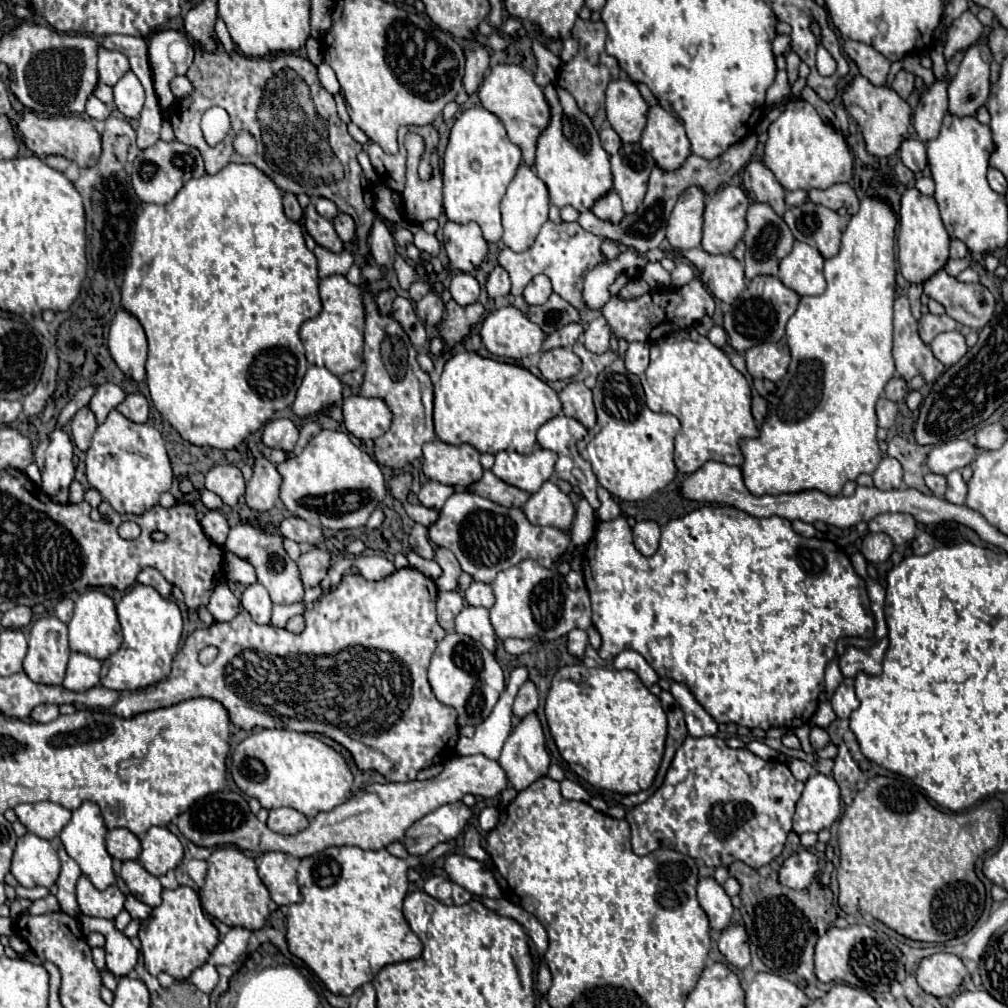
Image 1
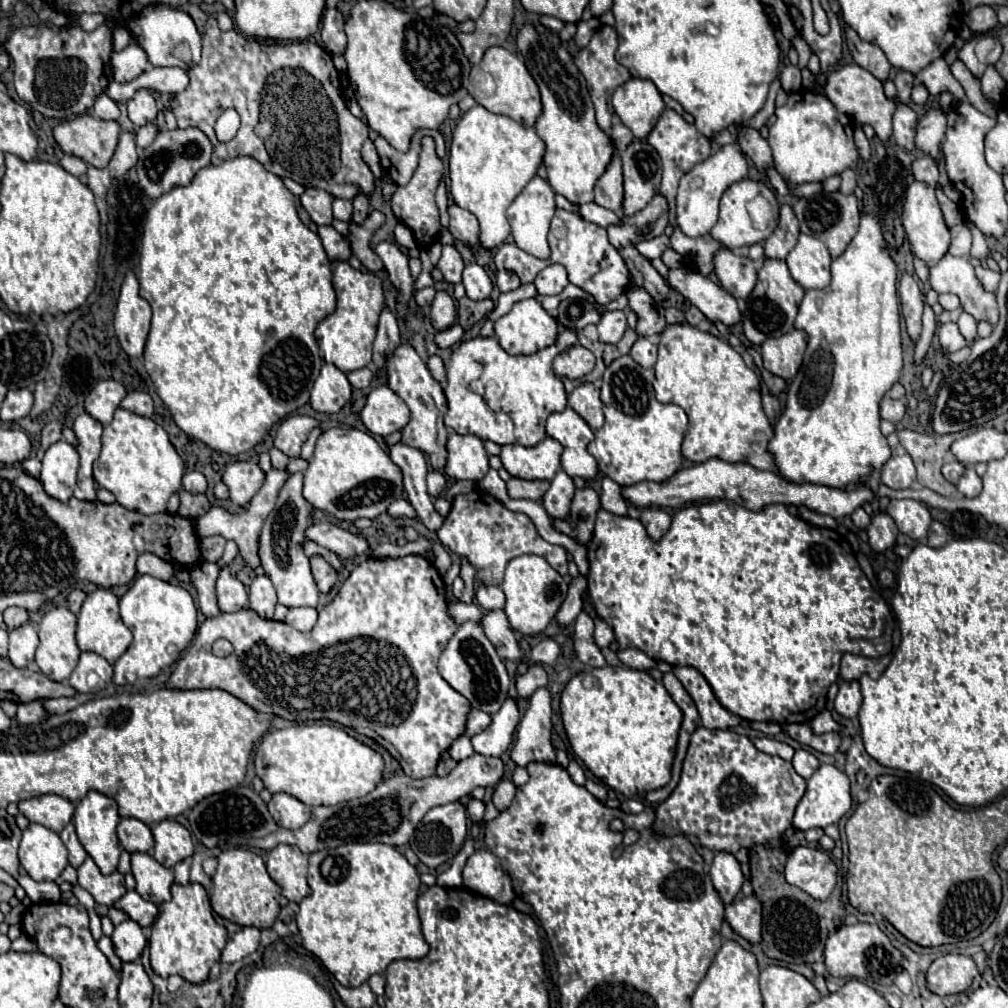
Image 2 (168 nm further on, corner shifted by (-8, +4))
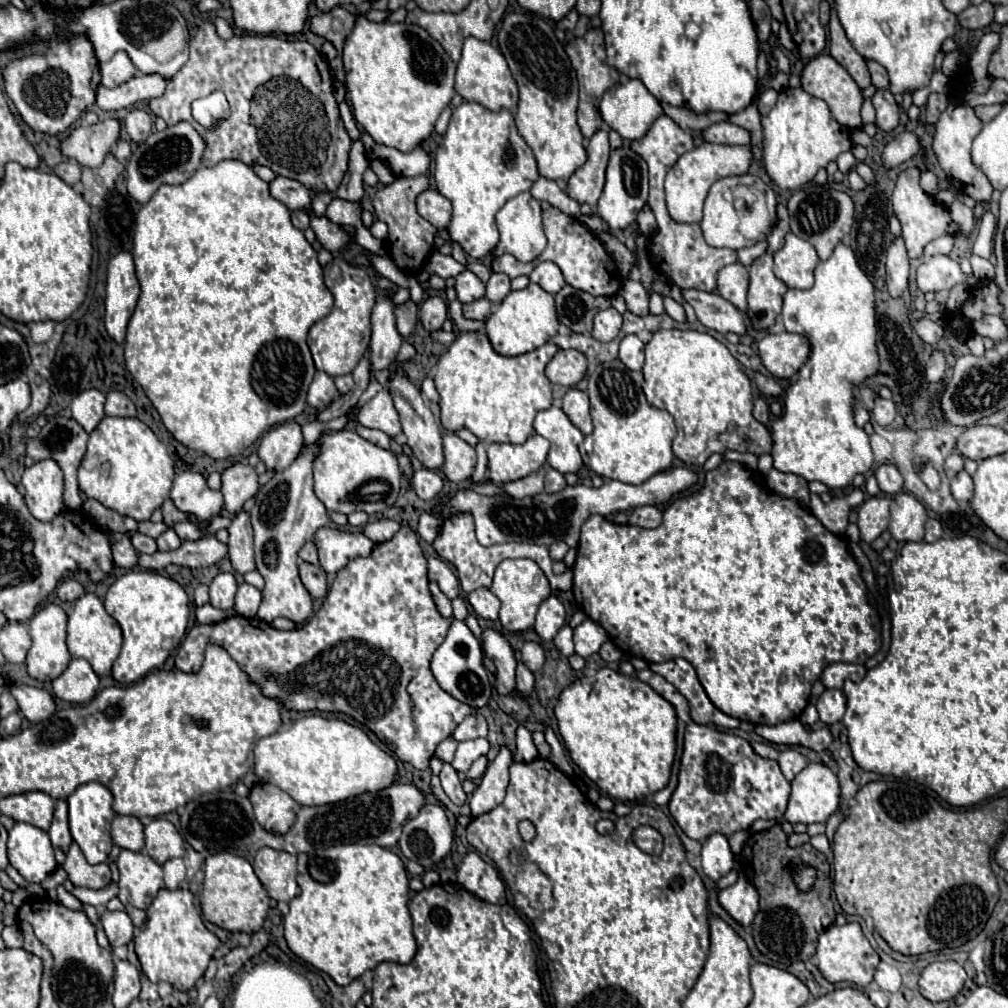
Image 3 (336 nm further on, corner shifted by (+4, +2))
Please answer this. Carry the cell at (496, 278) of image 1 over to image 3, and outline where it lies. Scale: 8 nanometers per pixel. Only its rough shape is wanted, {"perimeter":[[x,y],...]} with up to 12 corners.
{"perimeter":[[492,273],[486,299],[498,305],[510,293],[506,273]]}

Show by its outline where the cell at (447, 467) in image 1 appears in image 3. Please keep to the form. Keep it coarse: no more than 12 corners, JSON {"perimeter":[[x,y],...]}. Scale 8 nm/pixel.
{"perimeter":[[444,433],[442,473],[470,479],[476,451],[454,433]]}

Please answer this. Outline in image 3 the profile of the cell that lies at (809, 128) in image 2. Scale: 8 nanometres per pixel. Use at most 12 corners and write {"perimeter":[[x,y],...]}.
{"perimeter":[[804,89],[762,117],[764,169],[800,189],[852,149]]}

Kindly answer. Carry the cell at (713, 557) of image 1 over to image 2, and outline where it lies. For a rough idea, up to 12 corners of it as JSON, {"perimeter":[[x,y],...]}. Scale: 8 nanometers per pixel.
{"perimeter":[[598,511],[620,649],[748,721],[808,723],[896,625],[838,531]]}

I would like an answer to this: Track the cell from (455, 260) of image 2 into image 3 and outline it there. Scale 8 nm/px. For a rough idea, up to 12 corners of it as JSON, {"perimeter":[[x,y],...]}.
{"perimeter":[[434,251],[424,269],[442,279],[456,277],[464,265]]}

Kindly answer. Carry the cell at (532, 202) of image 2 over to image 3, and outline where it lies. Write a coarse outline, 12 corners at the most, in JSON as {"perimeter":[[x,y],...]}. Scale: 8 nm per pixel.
{"perimeter":[[528,191],[496,215],[496,253],[534,261],[546,247],[540,201]]}

